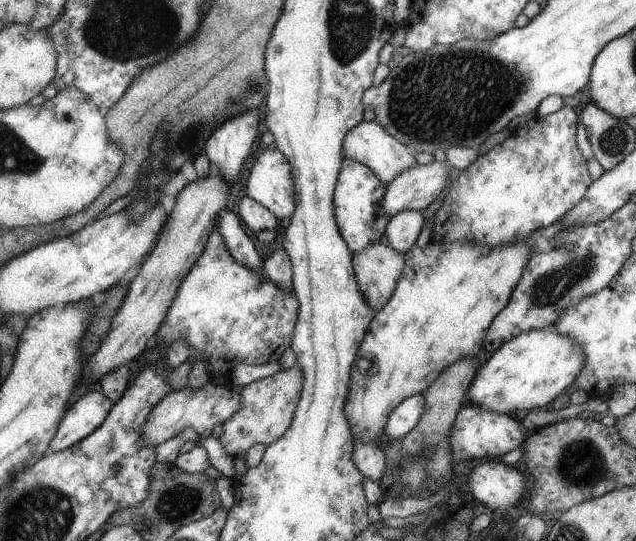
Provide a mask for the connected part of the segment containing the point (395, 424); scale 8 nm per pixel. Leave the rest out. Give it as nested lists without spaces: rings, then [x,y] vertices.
[[[424,393],[406,398],[393,413],[384,429],[385,435],[390,439],[400,439],[409,434],[422,418],[426,410]]]

